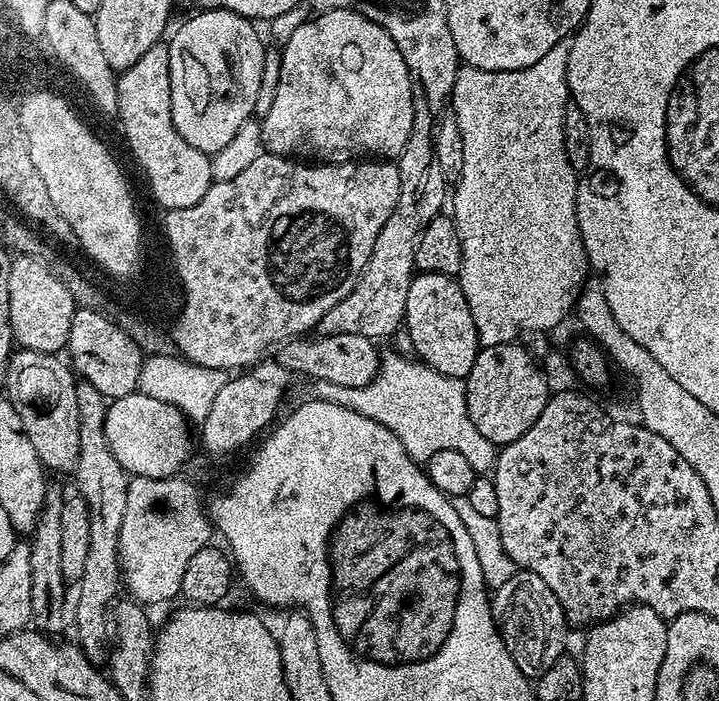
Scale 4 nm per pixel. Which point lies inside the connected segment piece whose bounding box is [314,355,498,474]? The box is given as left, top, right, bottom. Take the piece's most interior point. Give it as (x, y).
(426, 410)

